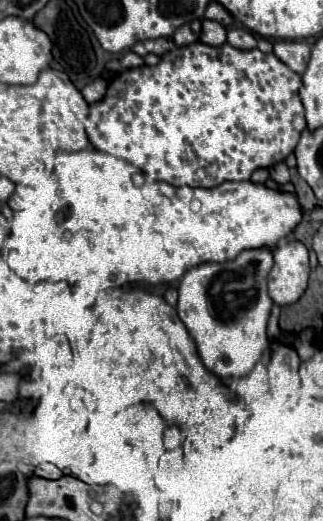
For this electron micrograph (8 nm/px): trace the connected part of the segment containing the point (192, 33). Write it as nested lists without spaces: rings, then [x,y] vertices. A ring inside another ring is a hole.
[[[192,21],[190,25],[182,25],[182,29],[176,29],[172,39],[176,45],[190,45],[198,41],[198,33],[200,33],[200,21]]]

